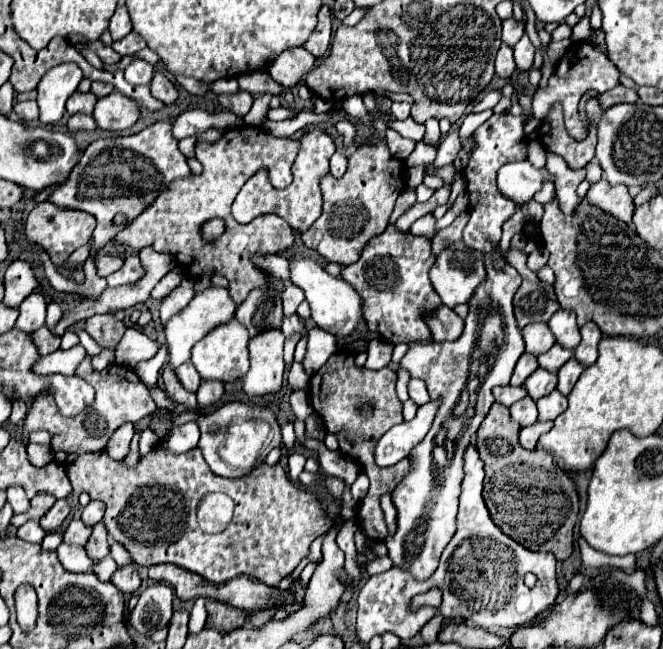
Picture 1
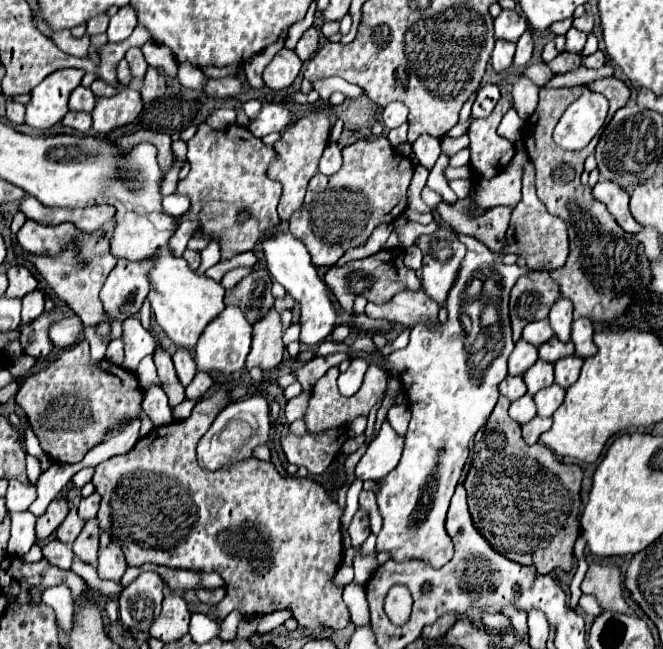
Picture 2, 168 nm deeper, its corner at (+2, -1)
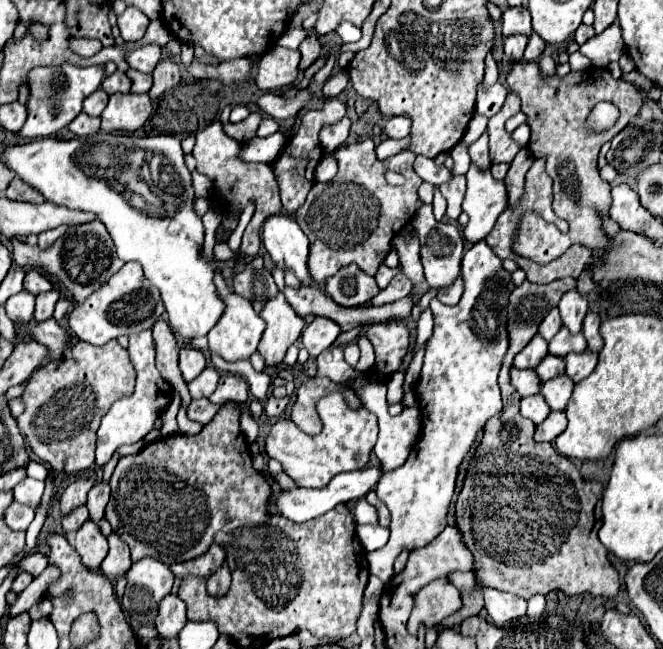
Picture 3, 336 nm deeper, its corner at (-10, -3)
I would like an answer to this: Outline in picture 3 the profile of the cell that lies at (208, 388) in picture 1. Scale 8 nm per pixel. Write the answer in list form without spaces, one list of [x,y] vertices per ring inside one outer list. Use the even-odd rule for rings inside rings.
[[[206,367],[192,383],[188,383],[188,389],[190,389],[190,395],[192,399],[200,399],[200,397],[208,397],[216,385],[218,385],[218,371],[214,367]]]

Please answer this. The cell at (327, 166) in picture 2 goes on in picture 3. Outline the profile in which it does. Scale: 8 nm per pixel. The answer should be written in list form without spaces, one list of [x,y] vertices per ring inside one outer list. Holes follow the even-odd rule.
[[[326,155],[322,161],[320,161],[320,167],[316,167],[316,181],[330,181],[338,171],[338,163],[332,155]]]

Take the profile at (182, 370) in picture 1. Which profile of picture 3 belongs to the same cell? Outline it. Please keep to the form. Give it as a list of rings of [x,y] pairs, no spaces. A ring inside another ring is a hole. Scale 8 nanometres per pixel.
[[[182,347],[180,349],[180,371],[186,383],[190,383],[194,377],[200,375],[200,371],[204,371],[206,367],[206,357],[202,351],[192,349],[192,347]]]

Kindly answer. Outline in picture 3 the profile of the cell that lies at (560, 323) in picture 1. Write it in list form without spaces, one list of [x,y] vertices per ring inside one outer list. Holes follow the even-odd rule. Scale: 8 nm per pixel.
[[[578,289],[566,291],[558,303],[562,323],[570,329],[570,333],[580,333],[582,331],[582,321],[588,311],[588,301],[584,295],[578,293]]]

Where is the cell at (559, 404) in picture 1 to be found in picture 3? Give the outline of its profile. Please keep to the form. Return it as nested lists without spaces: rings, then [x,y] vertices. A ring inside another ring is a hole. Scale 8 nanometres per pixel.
[[[560,375],[548,383],[542,383],[542,395],[546,399],[546,403],[550,405],[552,411],[564,411],[566,403],[572,395],[572,379],[568,379],[568,375]]]

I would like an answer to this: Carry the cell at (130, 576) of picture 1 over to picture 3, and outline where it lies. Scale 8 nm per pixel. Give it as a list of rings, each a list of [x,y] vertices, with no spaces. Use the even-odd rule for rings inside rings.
[[[112,533],[108,537],[108,543],[110,543],[110,551],[108,551],[106,559],[102,561],[100,569],[108,579],[116,579],[116,577],[122,577],[128,571],[128,567],[132,565],[130,551],[128,551],[128,545],[116,533]]]

